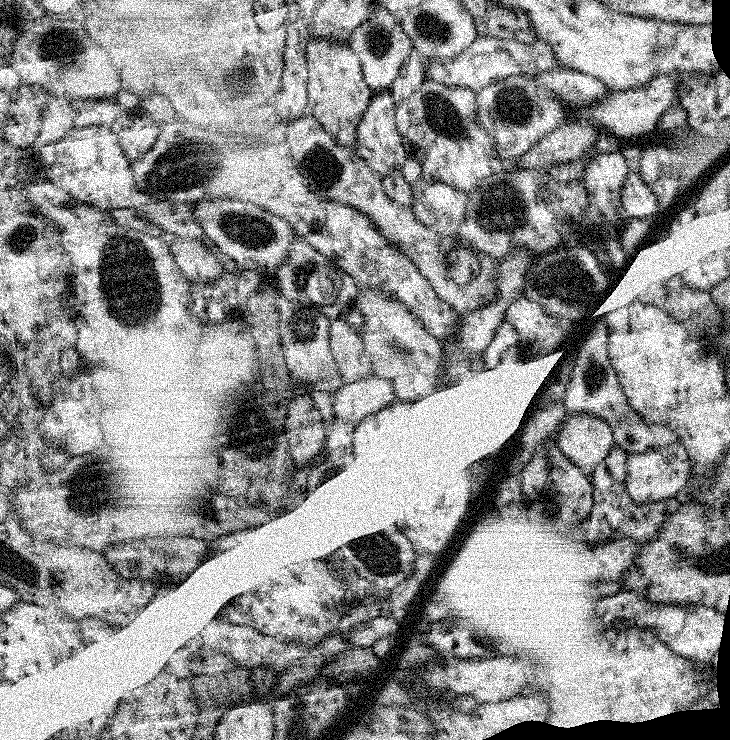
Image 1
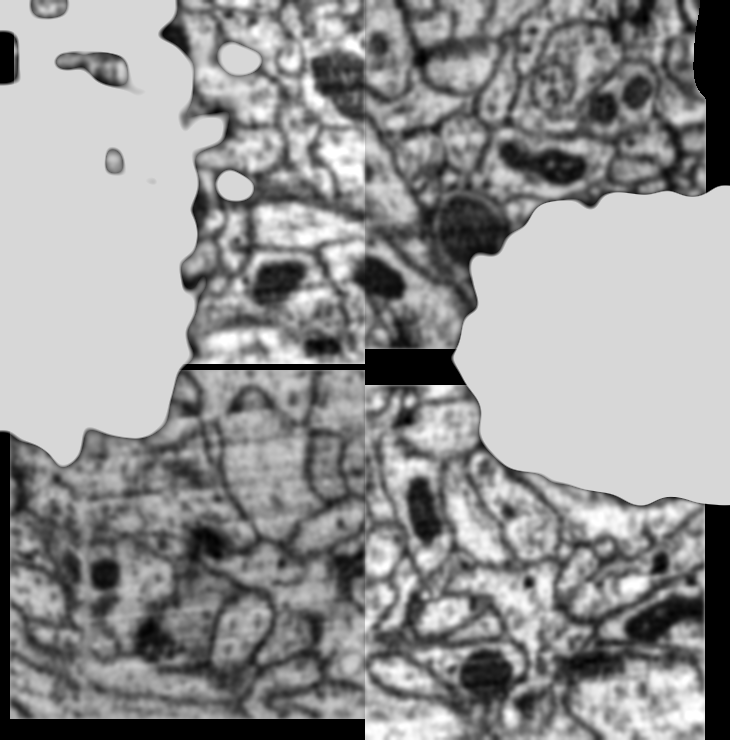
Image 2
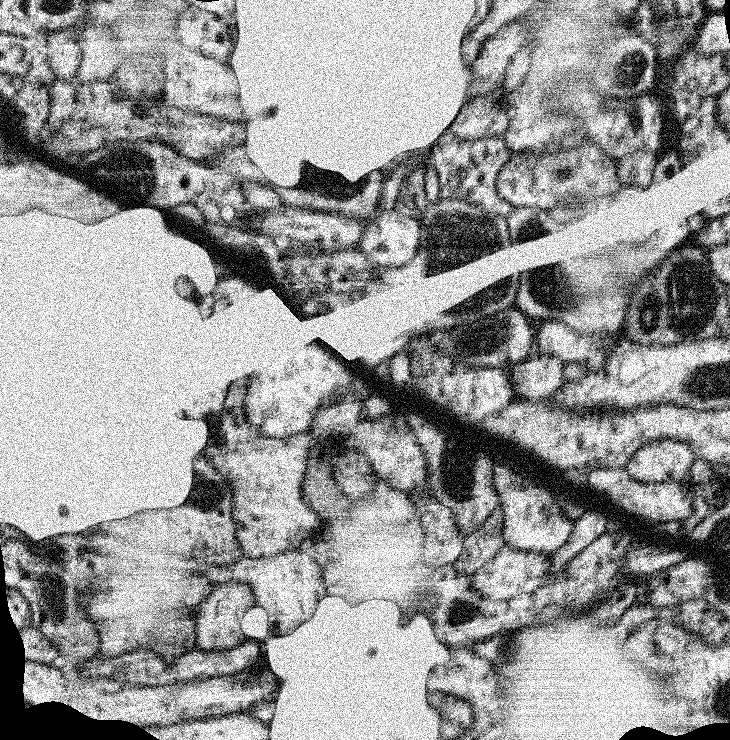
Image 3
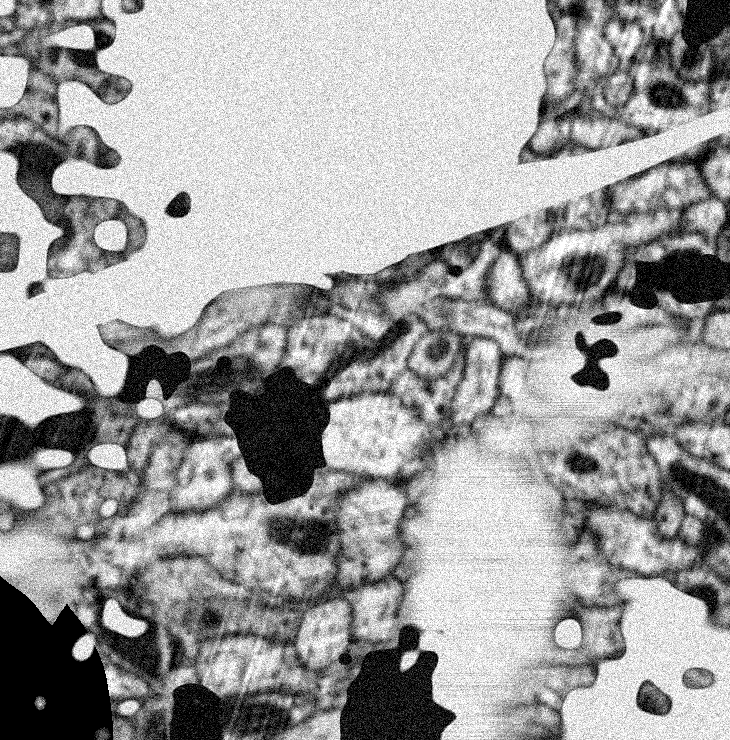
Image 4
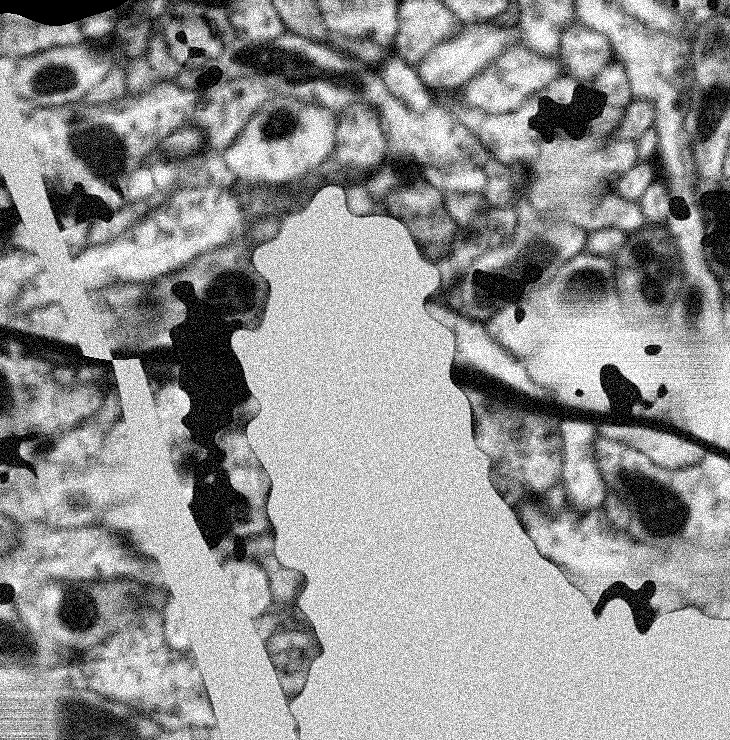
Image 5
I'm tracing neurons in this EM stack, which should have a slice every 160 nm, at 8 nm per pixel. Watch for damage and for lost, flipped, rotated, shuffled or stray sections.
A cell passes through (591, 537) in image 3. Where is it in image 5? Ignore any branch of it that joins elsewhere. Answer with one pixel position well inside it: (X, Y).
(587, 490)

